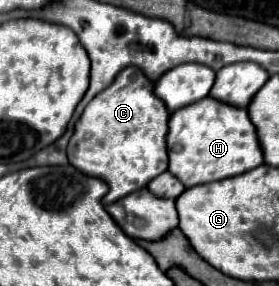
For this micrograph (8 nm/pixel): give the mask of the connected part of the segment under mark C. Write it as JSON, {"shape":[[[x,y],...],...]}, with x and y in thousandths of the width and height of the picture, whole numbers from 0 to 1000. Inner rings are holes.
{"shape":[[[448,234],[391,297],[348,325],[348,339],[305,374],[297,402],[269,430],[269,465],[240,507],[240,556],[269,591],[290,591],[305,612],[333,612],[369,626],[391,647],[391,675],[369,689],[369,710],[391,717],[505,654],[520,654],[548,619],[599,598],[599,521],[591,521],[591,472],[599,472],[599,416],[606,388],[577,346],[548,325],[548,290],[505,255],[491,234]]]}

